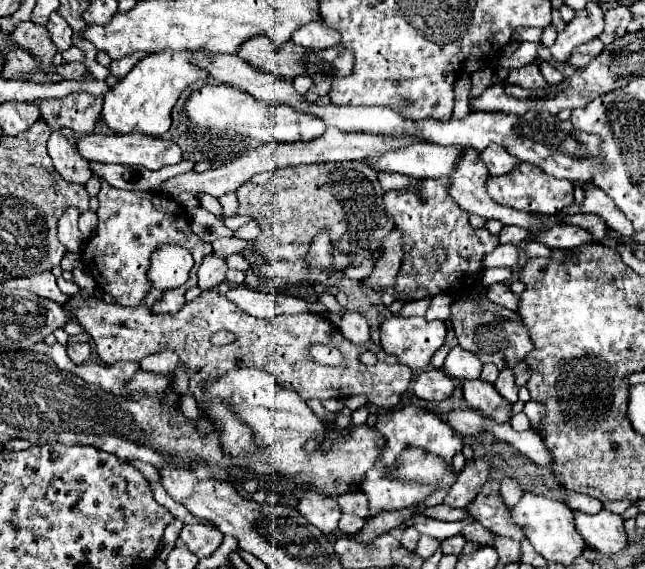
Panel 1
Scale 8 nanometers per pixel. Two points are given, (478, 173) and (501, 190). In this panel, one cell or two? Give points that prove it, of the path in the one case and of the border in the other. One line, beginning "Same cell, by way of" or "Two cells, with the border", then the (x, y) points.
Two cells, with the border (491, 176), (486, 183), (486, 189), (496, 203), (541, 216)

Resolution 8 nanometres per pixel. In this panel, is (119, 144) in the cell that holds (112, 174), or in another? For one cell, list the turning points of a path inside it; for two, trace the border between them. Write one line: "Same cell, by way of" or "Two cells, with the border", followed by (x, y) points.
Two cells, with the border (89, 161), (144, 166), (146, 169), (154, 172), (164, 167), (178, 164), (183, 160)

